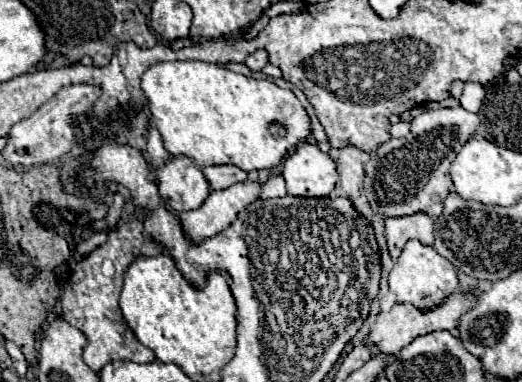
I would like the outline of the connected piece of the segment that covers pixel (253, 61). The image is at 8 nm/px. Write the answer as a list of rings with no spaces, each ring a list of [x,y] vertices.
[[[258,50],[254,54],[248,54],[248,58],[244,60],[244,64],[252,70],[252,72],[260,72],[266,64],[268,64],[268,56],[264,54],[264,50]]]

